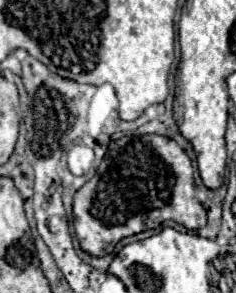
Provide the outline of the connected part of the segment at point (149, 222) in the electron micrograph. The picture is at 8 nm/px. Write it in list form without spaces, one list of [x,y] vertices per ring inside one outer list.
[[[125,135],[117,141],[109,143],[109,149],[97,169],[97,173],[75,193],[73,201],[73,217],[75,217],[75,233],[83,251],[103,257],[113,251],[119,239],[141,233],[145,229],[153,229],[163,221],[175,221],[185,225],[188,230],[198,230],[207,224],[207,212],[195,197],[195,189],[191,189],[191,173],[183,171],[183,155],[187,155],[173,139],[163,135]]]

